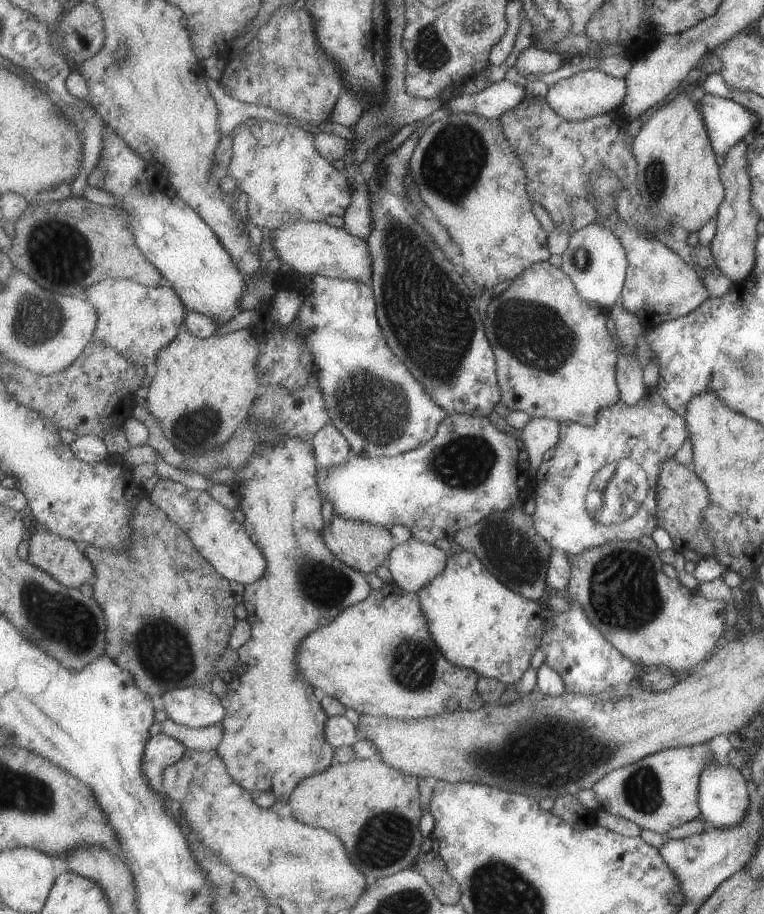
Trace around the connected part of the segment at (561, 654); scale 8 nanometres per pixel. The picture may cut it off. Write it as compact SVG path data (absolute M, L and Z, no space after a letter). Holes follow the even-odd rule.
M574 599L565 613L557 613L554 627L543 635L541 650L546 653L545 663L550 664L566 680L567 690L585 695L597 694L618 684L634 684L642 675L642 668L625 656L591 622L584 608ZM639 672L639 678L633 680Z

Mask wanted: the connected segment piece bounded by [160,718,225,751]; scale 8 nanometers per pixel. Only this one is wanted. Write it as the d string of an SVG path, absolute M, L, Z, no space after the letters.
M166 718L160 724L162 725L161 732L180 740L183 744L186 744L188 749L198 751L212 751L217 749L225 736L224 724L222 722L198 729L179 724L169 718Z

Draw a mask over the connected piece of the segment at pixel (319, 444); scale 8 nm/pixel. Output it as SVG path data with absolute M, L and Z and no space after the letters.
M333 422L327 423L312 440L319 467L337 467L347 462L353 454L350 440Z

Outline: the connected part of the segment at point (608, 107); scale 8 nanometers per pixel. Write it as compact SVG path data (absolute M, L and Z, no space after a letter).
M588 69L557 81L549 88L547 98L555 112L564 119L578 121L606 115L619 109L626 99L627 91L628 82L624 78L607 74L599 69Z

